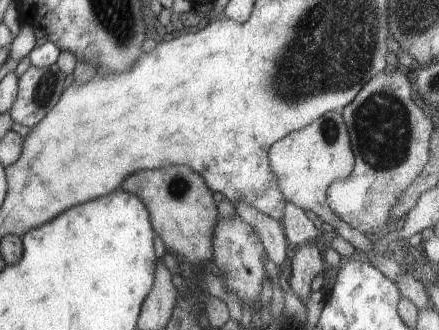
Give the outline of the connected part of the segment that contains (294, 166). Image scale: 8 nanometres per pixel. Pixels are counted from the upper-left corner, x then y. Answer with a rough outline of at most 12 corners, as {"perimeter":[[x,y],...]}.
{"perimeter":[[327,111],[268,148],[286,203],[368,252],[334,216],[326,188],[355,163],[340,111]]}

